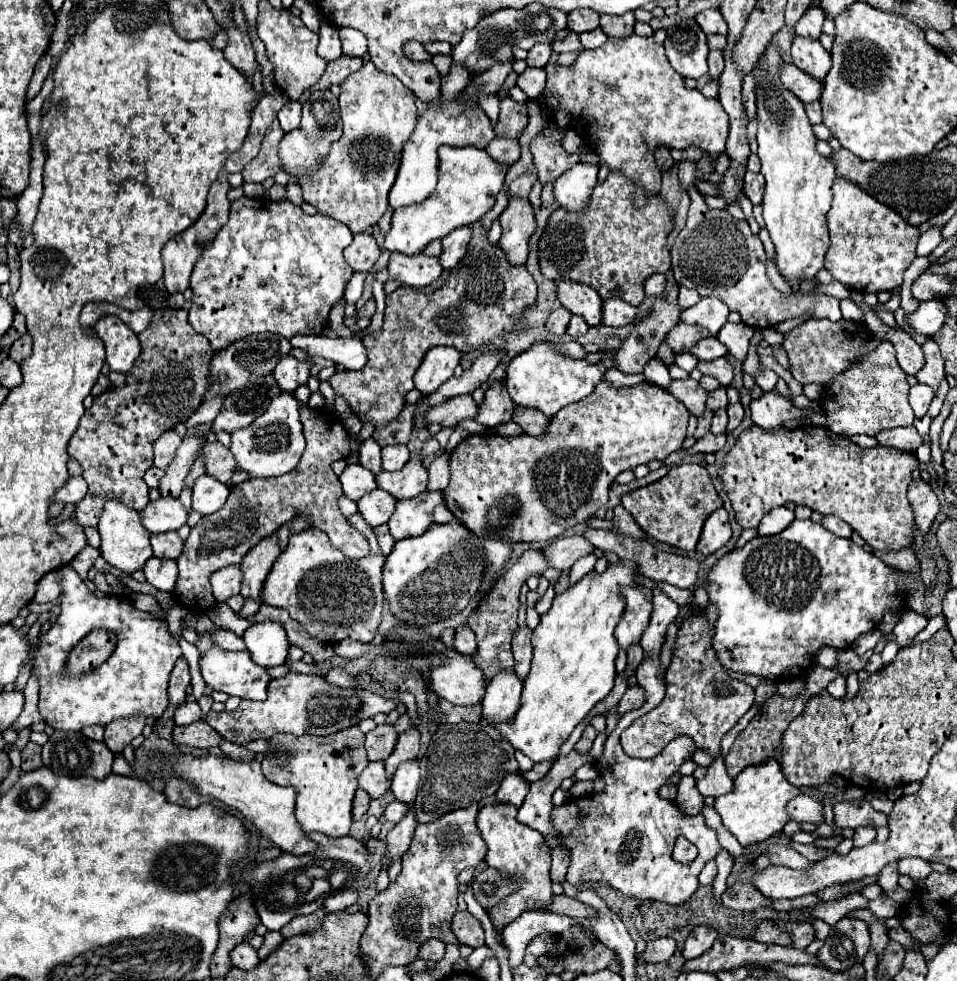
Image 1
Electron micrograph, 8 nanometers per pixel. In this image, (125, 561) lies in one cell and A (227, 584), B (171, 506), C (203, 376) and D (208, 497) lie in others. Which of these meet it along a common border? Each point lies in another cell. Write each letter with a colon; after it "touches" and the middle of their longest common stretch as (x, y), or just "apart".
A: apart
B: touches (143, 525)
C: touches (120, 502)
D: apart

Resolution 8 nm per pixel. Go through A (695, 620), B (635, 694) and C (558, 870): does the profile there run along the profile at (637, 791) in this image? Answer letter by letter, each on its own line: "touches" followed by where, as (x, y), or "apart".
A: touches (644, 715)
B: touches (641, 704)
C: touches (569, 857)

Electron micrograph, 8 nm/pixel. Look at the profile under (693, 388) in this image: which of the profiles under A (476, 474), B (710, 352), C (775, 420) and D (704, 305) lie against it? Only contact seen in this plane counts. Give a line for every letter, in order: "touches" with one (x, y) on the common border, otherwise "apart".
A: touches (679, 400)
B: apart
C: apart
D: apart

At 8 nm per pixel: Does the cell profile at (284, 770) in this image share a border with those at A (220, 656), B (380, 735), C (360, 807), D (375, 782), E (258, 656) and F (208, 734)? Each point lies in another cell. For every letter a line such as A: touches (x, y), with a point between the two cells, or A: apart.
A: apart
B: touches (365, 748)
C: touches (352, 803)
D: touches (360, 773)
E: apart
F: apart

